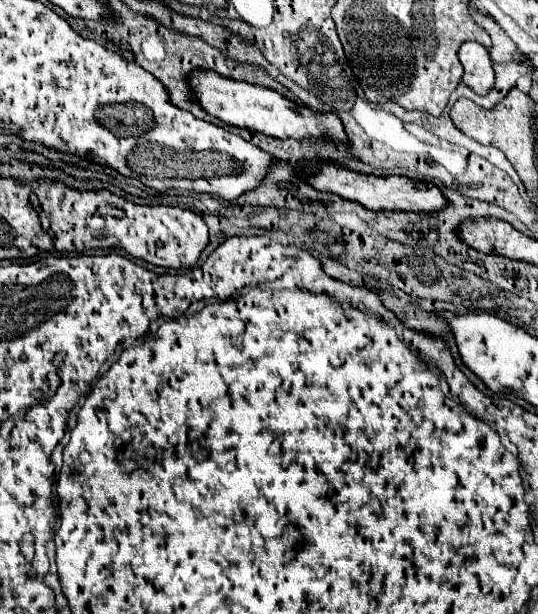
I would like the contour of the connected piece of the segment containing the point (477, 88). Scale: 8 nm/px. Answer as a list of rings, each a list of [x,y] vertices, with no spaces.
[[[463,43],[459,49],[459,59],[465,69],[463,83],[471,87],[477,95],[487,95],[495,83],[489,51],[479,43]]]

